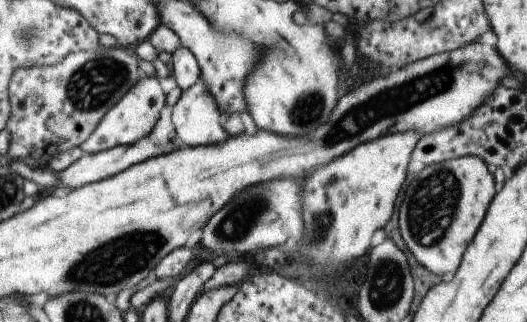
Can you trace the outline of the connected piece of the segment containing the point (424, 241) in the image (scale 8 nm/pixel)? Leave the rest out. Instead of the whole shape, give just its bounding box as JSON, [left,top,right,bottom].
[398,155,496,276]

